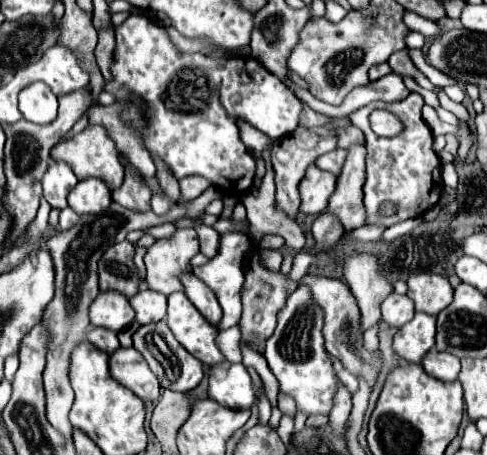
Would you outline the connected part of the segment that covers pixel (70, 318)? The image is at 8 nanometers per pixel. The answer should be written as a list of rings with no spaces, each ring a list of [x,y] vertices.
[[[211,185],[198,198],[187,205],[173,205],[167,215],[159,217],[153,211],[149,213],[135,213],[129,209],[123,209],[117,203],[111,203],[103,213],[97,215],[81,215],[77,225],[69,231],[57,231],[47,239],[47,247],[51,251],[53,263],[55,263],[55,297],[47,305],[43,313],[43,321],[47,331],[51,333],[51,343],[49,343],[49,353],[47,353],[47,367],[43,373],[45,381],[45,395],[47,395],[47,421],[65,437],[71,439],[73,427],[67,419],[71,405],[73,405],[73,389],[69,385],[69,357],[71,351],[77,343],[85,339],[85,327],[89,325],[89,305],[93,299],[99,295],[99,285],[97,285],[97,261],[101,255],[113,247],[115,243],[121,243],[129,231],[135,229],[149,229],[155,225],[163,223],[177,223],[183,217],[196,218],[205,212],[205,208],[214,199],[222,197],[220,190]]]

